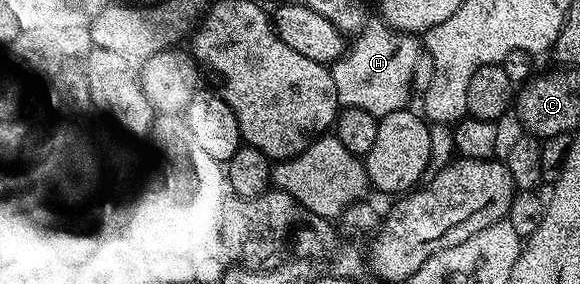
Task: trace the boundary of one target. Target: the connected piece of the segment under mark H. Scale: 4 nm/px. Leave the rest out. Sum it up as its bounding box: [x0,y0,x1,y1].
[331,18,422,116]

